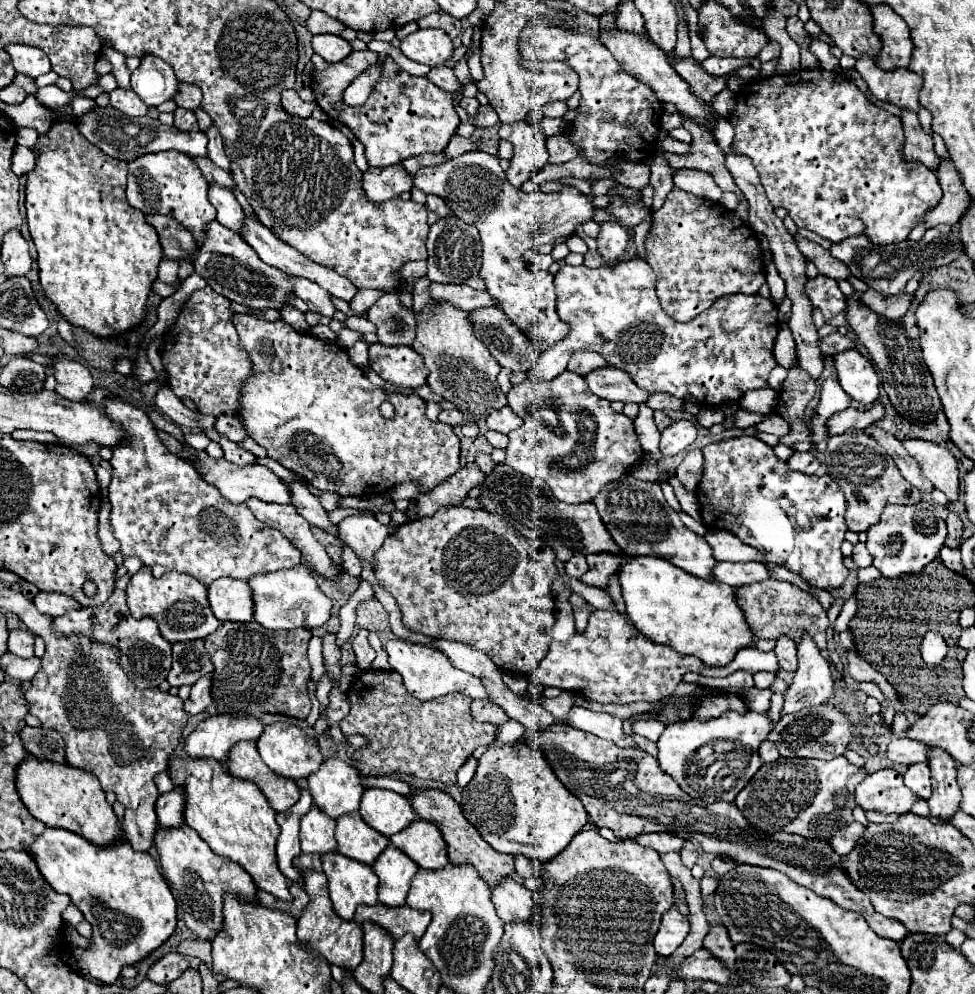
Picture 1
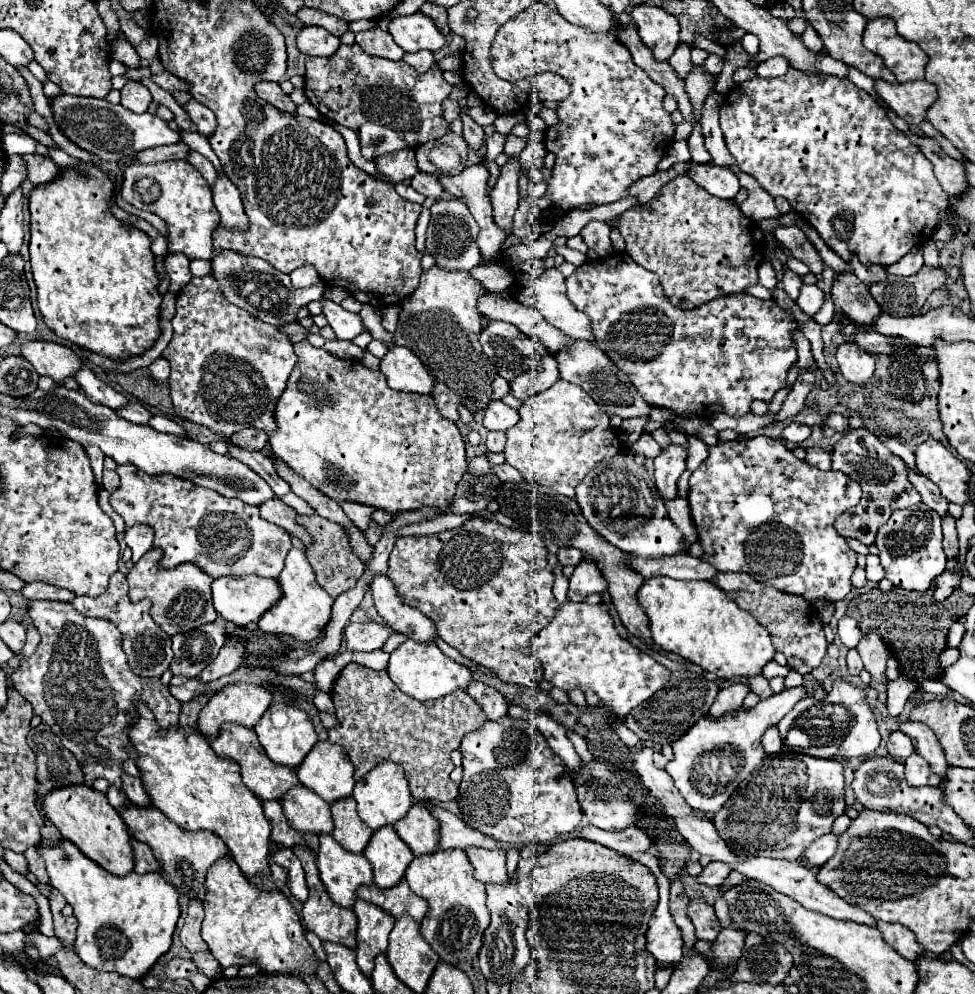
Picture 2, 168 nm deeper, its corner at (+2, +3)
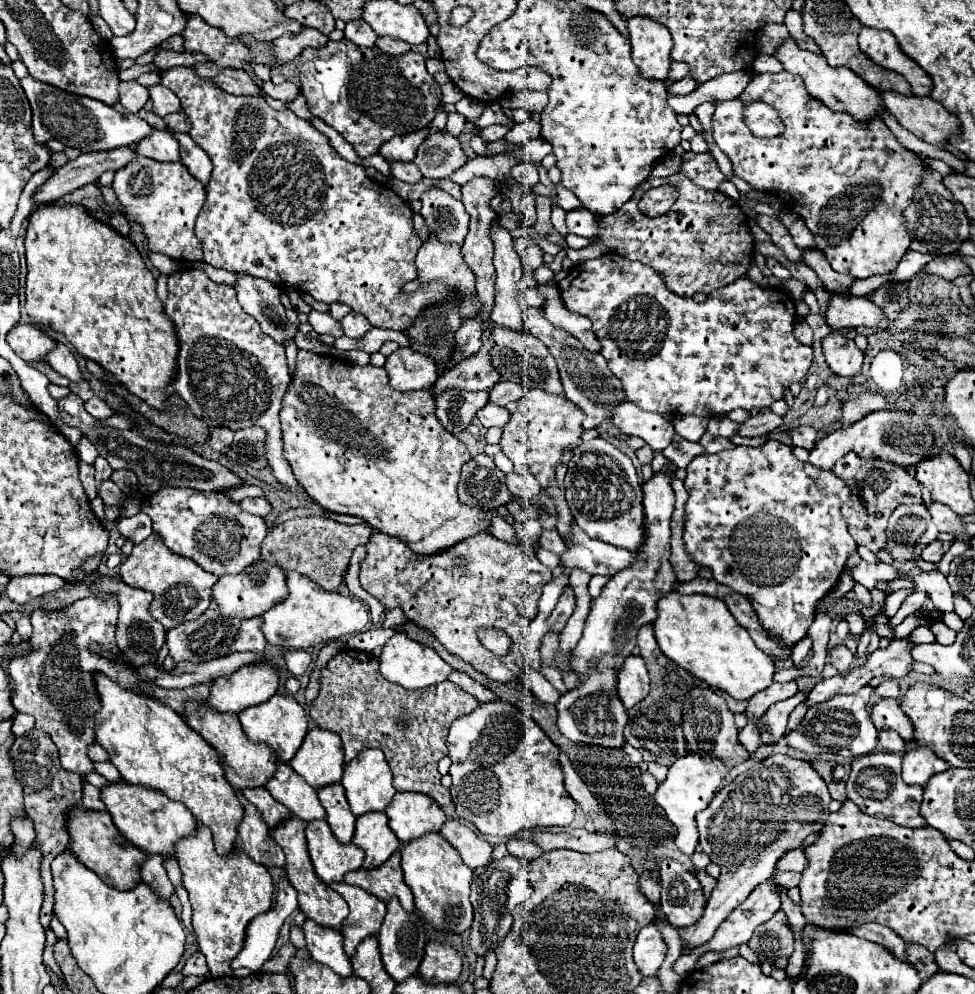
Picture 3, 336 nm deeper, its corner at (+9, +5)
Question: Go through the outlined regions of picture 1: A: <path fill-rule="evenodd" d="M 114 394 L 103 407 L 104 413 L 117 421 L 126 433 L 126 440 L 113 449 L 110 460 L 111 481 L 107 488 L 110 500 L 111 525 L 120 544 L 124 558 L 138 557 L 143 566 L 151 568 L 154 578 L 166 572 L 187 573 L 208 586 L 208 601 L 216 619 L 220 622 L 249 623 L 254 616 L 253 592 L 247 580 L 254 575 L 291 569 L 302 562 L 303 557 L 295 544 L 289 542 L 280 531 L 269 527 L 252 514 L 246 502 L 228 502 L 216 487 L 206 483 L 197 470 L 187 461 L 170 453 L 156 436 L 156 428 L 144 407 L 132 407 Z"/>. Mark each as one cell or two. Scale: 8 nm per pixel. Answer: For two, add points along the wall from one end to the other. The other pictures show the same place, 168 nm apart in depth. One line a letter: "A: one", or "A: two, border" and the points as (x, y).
A: two, border (246, 580), (221, 577), (214, 580), (208, 586)

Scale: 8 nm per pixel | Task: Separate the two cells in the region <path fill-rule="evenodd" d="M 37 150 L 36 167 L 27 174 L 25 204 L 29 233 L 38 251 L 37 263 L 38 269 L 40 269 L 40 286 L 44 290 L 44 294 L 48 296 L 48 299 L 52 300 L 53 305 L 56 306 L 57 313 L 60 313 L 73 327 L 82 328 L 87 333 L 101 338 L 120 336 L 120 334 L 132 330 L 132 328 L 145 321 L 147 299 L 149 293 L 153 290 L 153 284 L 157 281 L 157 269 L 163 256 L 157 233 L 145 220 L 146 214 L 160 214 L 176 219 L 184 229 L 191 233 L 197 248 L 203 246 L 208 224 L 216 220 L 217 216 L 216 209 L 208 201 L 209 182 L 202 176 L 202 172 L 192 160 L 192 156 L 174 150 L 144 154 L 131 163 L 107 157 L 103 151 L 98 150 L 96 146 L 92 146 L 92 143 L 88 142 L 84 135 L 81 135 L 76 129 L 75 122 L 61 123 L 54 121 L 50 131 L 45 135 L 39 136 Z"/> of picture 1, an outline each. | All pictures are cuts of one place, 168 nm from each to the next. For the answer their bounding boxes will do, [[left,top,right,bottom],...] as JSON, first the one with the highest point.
[[25,121,163,338],[126,151,217,248]]

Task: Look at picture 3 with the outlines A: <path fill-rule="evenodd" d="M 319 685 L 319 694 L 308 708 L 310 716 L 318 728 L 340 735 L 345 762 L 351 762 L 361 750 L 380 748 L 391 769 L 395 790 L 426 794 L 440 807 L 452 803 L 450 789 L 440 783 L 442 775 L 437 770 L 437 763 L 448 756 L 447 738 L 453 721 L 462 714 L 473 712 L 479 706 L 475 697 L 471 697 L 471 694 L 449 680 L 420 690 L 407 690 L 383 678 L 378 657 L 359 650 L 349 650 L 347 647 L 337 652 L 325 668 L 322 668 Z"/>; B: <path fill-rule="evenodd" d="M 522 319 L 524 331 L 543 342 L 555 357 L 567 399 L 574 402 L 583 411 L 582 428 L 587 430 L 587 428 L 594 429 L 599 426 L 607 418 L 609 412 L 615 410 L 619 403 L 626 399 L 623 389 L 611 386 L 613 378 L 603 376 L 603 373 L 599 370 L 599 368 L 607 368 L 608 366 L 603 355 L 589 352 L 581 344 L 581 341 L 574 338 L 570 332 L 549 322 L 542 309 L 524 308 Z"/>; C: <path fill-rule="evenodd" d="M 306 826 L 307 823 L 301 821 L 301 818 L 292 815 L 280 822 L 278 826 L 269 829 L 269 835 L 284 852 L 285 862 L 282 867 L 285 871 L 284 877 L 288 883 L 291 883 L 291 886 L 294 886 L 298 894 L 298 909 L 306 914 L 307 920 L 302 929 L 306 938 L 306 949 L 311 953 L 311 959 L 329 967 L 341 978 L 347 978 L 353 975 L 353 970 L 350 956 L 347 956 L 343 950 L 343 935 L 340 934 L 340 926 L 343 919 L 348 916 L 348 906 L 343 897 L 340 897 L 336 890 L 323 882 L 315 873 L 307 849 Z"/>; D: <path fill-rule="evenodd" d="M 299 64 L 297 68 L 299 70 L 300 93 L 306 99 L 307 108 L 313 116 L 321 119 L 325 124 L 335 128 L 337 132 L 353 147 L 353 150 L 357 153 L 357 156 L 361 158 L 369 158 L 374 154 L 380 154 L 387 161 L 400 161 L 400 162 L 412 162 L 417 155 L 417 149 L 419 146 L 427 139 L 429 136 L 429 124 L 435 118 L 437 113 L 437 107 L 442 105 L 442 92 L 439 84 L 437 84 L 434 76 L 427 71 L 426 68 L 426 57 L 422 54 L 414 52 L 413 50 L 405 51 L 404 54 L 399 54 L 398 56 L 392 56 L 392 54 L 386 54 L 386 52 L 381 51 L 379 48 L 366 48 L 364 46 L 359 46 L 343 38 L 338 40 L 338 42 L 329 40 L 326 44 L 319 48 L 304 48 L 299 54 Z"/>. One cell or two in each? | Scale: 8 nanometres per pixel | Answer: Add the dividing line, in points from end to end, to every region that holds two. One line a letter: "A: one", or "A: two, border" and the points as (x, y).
A: one
B: one
C: two, border (307, 918), (309, 917), (321, 925), (335, 927), (339, 930)
D: two, border (428, 127), (422, 127), (391, 137), (378, 148), (378, 153)

